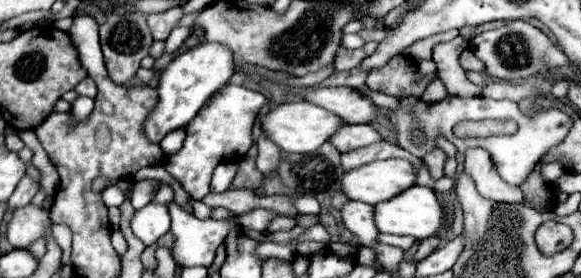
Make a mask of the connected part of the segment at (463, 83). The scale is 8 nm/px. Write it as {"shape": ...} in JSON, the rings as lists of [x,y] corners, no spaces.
{"shape":[[[456,37],[446,43],[438,43],[434,47],[434,63],[438,65],[438,77],[444,81],[448,95],[458,97],[480,97],[482,87],[470,83],[466,79],[464,69],[458,63],[460,53],[468,49],[468,41],[464,37]]]}

